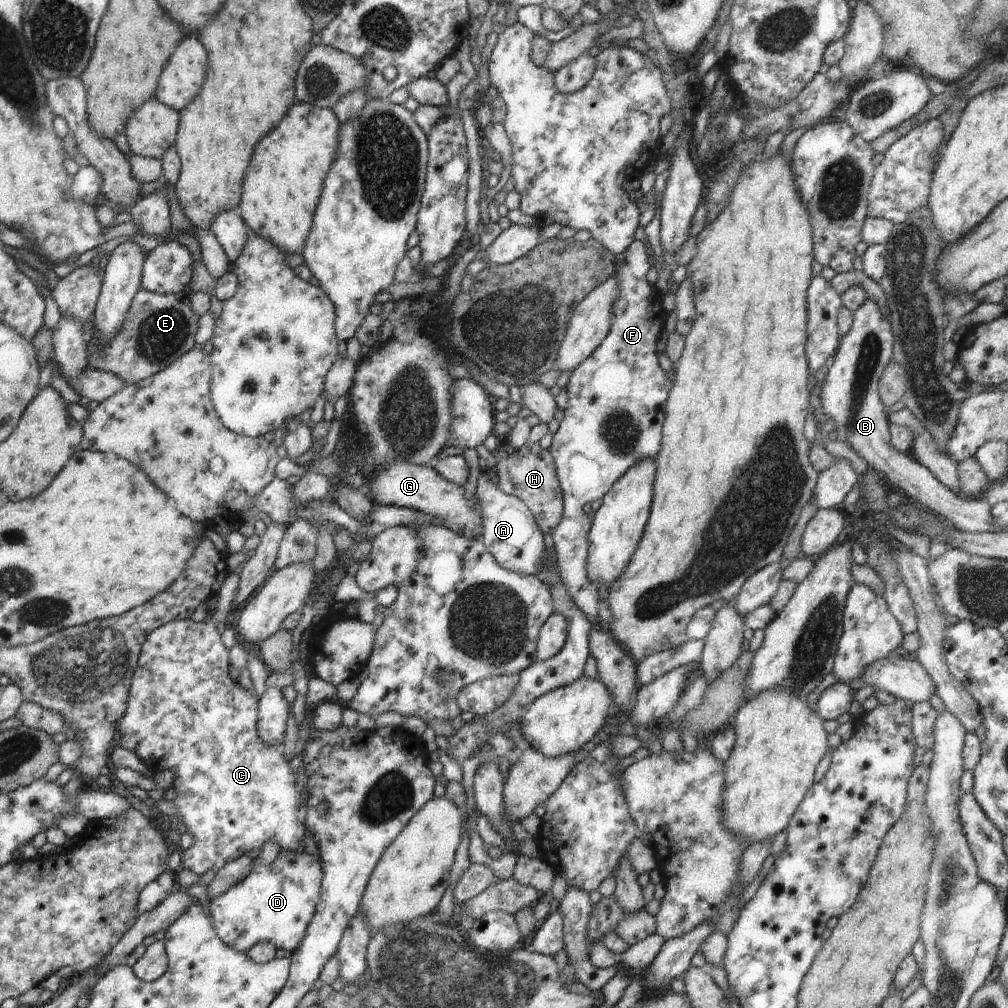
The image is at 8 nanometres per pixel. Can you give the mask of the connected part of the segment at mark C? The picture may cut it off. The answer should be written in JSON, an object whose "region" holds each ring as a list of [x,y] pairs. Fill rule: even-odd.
{"region":[[[190,619],[179,621],[170,621],[153,630],[143,642],[138,660],[137,667],[134,671],[129,697],[126,703],[126,712],[122,720],[117,726],[117,736],[114,744],[122,748],[132,751],[150,770],[153,774],[164,769],[170,769],[175,776],[173,786],[178,790],[176,800],[166,804],[159,810],[166,811],[173,820],[182,821],[187,826],[187,831],[194,836],[196,843],[187,848],[182,854],[182,864],[184,867],[192,869],[192,872],[202,875],[208,870],[220,870],[228,861],[234,860],[244,854],[250,852],[265,842],[276,840],[281,846],[281,850],[290,852],[302,852],[303,836],[307,835],[307,828],[304,824],[303,811],[300,811],[300,801],[302,802],[303,793],[299,793],[294,787],[296,782],[296,774],[292,774],[290,770],[290,758],[284,754],[283,747],[270,747],[265,745],[260,739],[257,732],[257,693],[248,693],[246,688],[242,687],[239,682],[234,682],[228,673],[230,662],[228,658],[229,650],[223,645],[221,634],[216,629],[217,626],[212,620],[204,620],[197,623]]]}

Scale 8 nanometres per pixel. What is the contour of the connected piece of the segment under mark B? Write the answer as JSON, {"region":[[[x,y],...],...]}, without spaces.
{"region":[[[867,298],[864,304],[853,312],[852,327],[839,340],[839,347],[833,356],[834,362],[821,384],[822,393],[819,396],[824,416],[836,422],[836,427],[826,439],[850,444],[850,448],[858,456],[862,456],[869,468],[880,477],[886,475],[892,484],[898,486],[899,491],[914,498],[928,511],[946,516],[958,530],[971,533],[1000,532],[993,528],[990,505],[986,501],[966,498],[949,491],[911,454],[901,453],[893,447],[888,413],[877,391],[881,374],[893,358],[893,332],[885,314],[886,312],[877,309],[874,301]]]}

